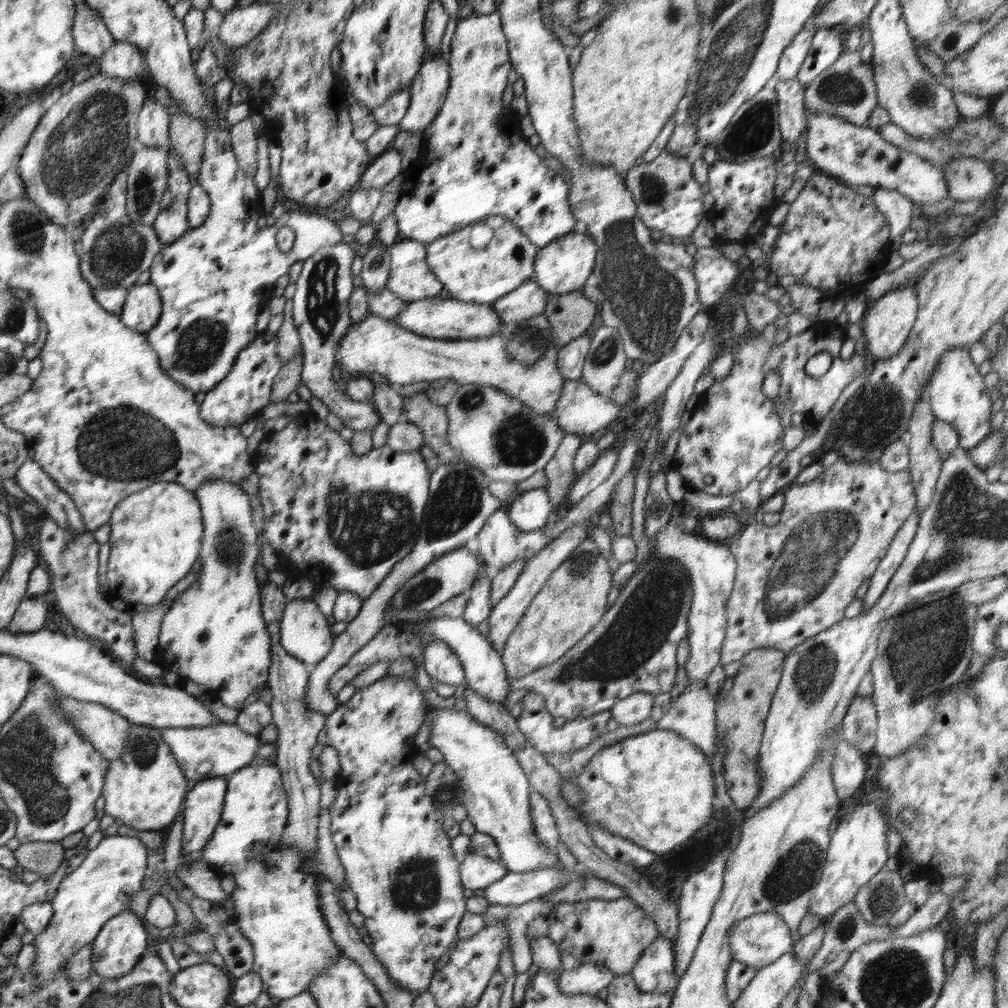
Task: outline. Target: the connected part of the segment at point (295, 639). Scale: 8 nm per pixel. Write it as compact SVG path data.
M304 598L288 599L284 605L282 620L280 620L282 648L306 665L315 666L324 659L333 646L332 630L328 620L318 609L315 601Z

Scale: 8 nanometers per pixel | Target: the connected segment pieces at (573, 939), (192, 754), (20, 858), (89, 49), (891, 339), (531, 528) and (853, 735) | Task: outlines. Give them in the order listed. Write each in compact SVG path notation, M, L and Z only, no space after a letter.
M627 896L618 899L596 898L576 902L573 905L559 904L548 914L547 921L550 925L546 935L554 941L560 951L564 950L572 954L581 964L592 963L606 967L618 977L630 974L645 948L660 936L653 916L642 910L637 902Z
M216 723L207 727L176 727L163 730L163 739L170 744L176 761L182 766L188 780L200 781L204 776L199 775L196 770L203 762L212 762L209 777L230 776L236 770L242 771L248 766L248 762L254 758L256 750L260 748L260 742L256 735L244 732L239 725L232 723Z
M29 842L13 851L17 864L24 870L36 872L42 877L54 875L66 861L66 849L58 843Z
M85 2L77 4L73 39L80 52L98 60L106 54L115 39L107 29L103 17Z
M912 281L882 295L872 303L868 313L864 314L861 329L866 337L866 352L872 354L876 360L883 360L894 356L904 346L911 328L914 326L918 310L916 290Z
M544 488L521 493L507 510L509 519L524 534L538 533L550 516L552 505Z
M856 696L847 708L841 728L843 738L852 743L860 753L866 754L873 751L877 741L877 710L872 697Z

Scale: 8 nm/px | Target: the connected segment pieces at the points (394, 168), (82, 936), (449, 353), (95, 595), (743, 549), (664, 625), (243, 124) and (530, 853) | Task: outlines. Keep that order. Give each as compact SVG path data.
M388 149L380 157L372 160L360 180L360 190L379 190L401 173L401 157L396 150Z
M127 835L103 837L95 849L88 851L84 860L61 880L55 899L50 902L54 910L51 922L33 940L36 958L35 980L47 982L58 974L69 960L99 935L113 916L128 910L130 900L140 892L146 872L146 848L140 839Z
M369 312L364 320L356 324L352 322L347 333L342 337L335 354L335 366L340 362L339 366L345 376L352 372L378 372L393 386L441 378L449 378L460 387L471 383L493 386L533 408L533 412L554 418L555 406L562 394L566 379L557 367L557 351L560 348L551 346L553 336L548 319L545 313L542 313L517 324L504 323L494 335L483 339L444 339L416 334L409 328L397 326L392 319L380 318Z
M46 518L40 528L40 554L44 560L44 565L51 568L52 588L54 592L54 602L61 608L70 624L76 628L76 633L84 636L96 637L100 642L105 643L112 653L112 658L120 658L122 662L133 665L137 657L134 648L134 630L131 624L130 613L113 609L110 600L105 600L99 593L99 542L93 537L92 531L85 534L77 534L73 528L60 528L54 519Z
M840 457L833 464L825 467L816 479L802 485L792 482L784 490L784 496L785 503L781 509L779 521L776 524L768 526L760 521L754 522L753 524L748 524L738 538L732 539L732 541L730 539L729 552L735 556L737 567L733 589L729 596L725 612L727 619L726 634L719 658L719 664L722 667L731 662L741 660L752 649L776 648L786 654L792 648L803 644L804 640L818 635L818 633L844 619L844 609L855 599L858 588L874 574L882 557L887 553L890 543L894 540L896 533L916 508L914 484L912 484L912 477L909 471L888 472L880 466L878 460L876 462L871 462L871 460L856 460L855 462L848 463L848 461Z
M651 552L651 557L638 568L634 576L621 587L614 604L604 617L579 642L559 660L548 664L520 680L509 679L513 691L526 689L544 696L545 710L552 716L564 716L567 720L588 718L598 712L610 710L618 700L636 692L651 696L670 693L675 682L679 665L677 648L682 639L688 638L688 616L692 600L692 589L688 572L673 560L661 560Z
M250 115L242 121L230 127L230 140L234 155L238 160L241 170L246 177L254 178L257 174L257 137L258 132L249 119Z
M429 707L423 724L431 726L429 743L438 748L444 764L459 778L464 796L467 818L478 832L492 836L500 851L501 861L512 872L521 873L542 867L562 865L557 853L546 848L535 835L529 794L532 791L528 777L520 768L506 741L485 724L479 723L467 711Z

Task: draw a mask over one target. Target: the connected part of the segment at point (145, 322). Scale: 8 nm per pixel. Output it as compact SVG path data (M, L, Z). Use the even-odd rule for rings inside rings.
M140 284L128 289L120 318L128 328L143 334L156 328L163 311L163 299L154 284Z

